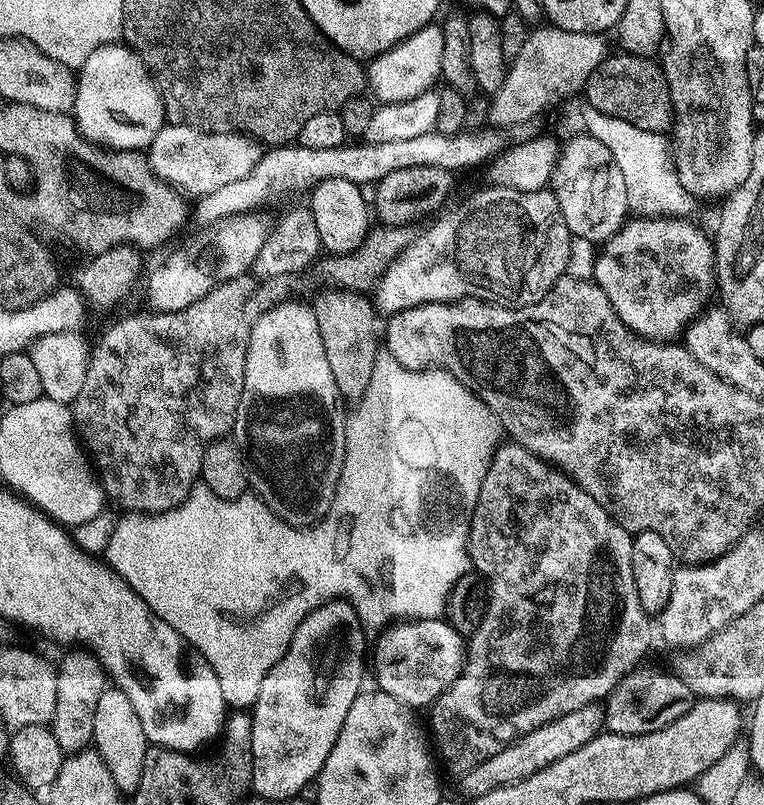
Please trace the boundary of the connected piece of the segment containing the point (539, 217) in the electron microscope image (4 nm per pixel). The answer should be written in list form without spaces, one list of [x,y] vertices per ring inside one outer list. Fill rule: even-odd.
[[[491,187],[484,189],[482,192],[474,193],[465,204],[458,205],[453,212],[445,211],[438,218],[441,218],[441,220],[430,225],[422,236],[417,235],[412,243],[408,245],[407,250],[388,266],[388,269],[382,274],[380,283],[374,289],[374,307],[377,312],[391,314],[393,312],[401,312],[407,308],[417,308],[422,304],[437,304],[447,300],[465,300],[467,296],[475,300],[482,300],[485,304],[496,304],[499,308],[521,308],[527,304],[537,304],[552,289],[554,282],[558,282],[566,275],[569,271],[568,263],[572,260],[574,237],[571,230],[566,226],[566,218],[562,218],[562,210],[558,206],[558,198],[555,192],[551,190],[523,192],[513,188]]]

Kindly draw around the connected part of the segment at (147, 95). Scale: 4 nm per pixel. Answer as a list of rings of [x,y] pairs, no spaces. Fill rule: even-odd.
[[[123,42],[103,44],[98,50],[94,50],[94,54],[90,54],[90,58],[86,58],[86,62],[78,69],[76,101],[71,115],[86,140],[105,150],[117,152],[138,152],[147,149],[148,145],[154,142],[158,130],[166,123],[164,103],[160,100],[156,83],[140,63],[140,57]]]

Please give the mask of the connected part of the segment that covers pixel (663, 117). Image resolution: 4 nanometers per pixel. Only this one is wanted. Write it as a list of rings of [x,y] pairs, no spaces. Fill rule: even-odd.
[[[608,55],[594,74],[590,74],[583,91],[583,95],[588,96],[587,103],[602,114],[622,118],[642,130],[667,133],[672,126],[672,102],[663,67],[647,56],[619,55]]]

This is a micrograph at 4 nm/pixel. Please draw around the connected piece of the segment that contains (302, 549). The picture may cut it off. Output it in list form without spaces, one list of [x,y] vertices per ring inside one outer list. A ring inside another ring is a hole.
[[[387,350],[377,355],[374,374],[370,374],[370,386],[366,386],[366,394],[353,408],[356,409],[349,414],[348,425],[343,425],[342,428],[344,461],[334,502],[330,502],[330,510],[313,527],[295,528],[282,522],[255,494],[245,494],[236,500],[223,500],[209,488],[196,486],[177,508],[155,514],[121,515],[117,519],[116,529],[110,534],[110,542],[104,547],[102,556],[108,567],[117,572],[143,598],[146,606],[150,606],[153,616],[174,626],[174,630],[182,634],[184,641],[191,648],[197,648],[202,658],[210,662],[214,674],[218,674],[218,683],[222,686],[222,694],[229,709],[251,709],[256,702],[258,686],[262,686],[262,678],[266,678],[269,670],[288,653],[292,635],[294,630],[298,630],[302,618],[328,600],[347,600],[354,606],[365,629],[380,630],[397,618],[435,620],[443,617],[453,584],[469,575],[468,521],[471,520],[472,511],[478,502],[478,490],[482,490],[482,478],[486,478],[486,470],[490,466],[492,456],[502,443],[499,418],[493,414],[486,402],[482,402],[480,396],[470,391],[462,382],[458,382],[458,378],[454,378],[443,368],[429,366],[422,372],[412,372],[402,367]]]

